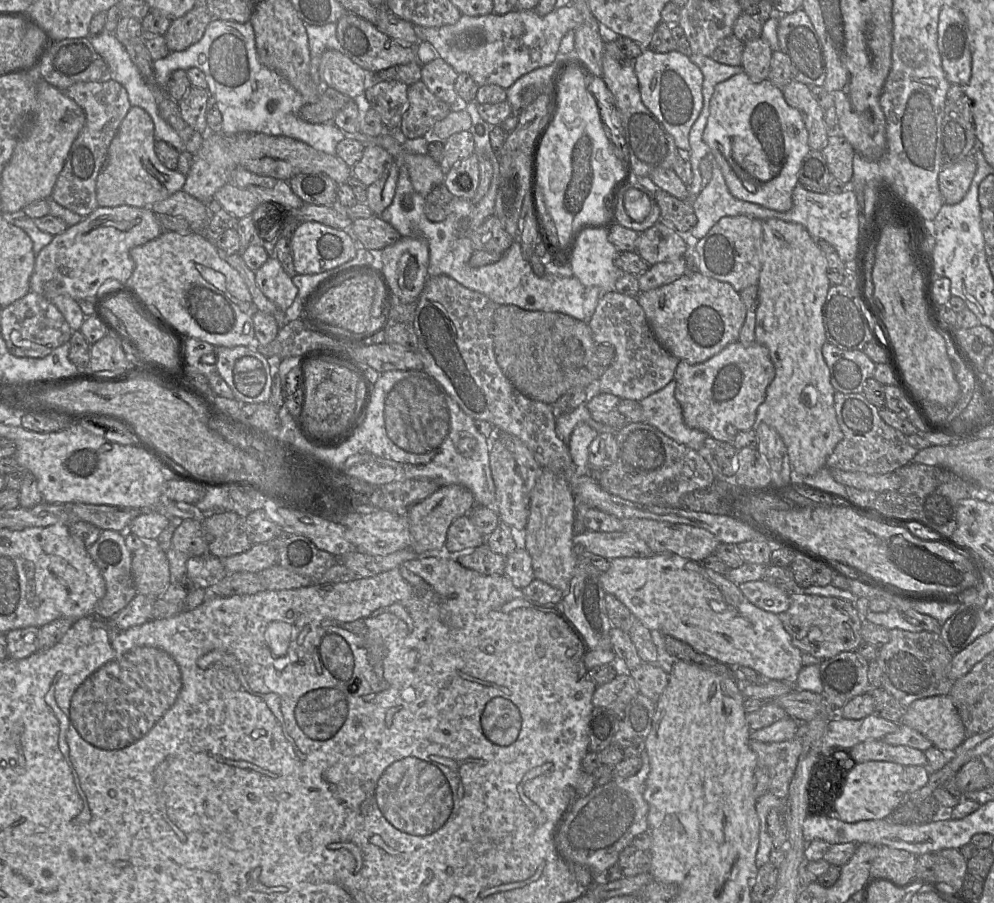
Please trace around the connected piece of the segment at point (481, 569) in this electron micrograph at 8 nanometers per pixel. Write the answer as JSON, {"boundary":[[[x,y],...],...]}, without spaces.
{"boundary":[[[485,543],[456,556],[455,560],[461,566],[483,575],[504,574],[506,565],[506,557],[492,552]]]}

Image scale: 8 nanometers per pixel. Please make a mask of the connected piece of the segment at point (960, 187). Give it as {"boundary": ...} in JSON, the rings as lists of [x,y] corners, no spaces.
{"boundary":[[[973,154],[941,169],[938,175],[938,186],[945,204],[953,205],[963,200],[976,170],[977,162]]]}

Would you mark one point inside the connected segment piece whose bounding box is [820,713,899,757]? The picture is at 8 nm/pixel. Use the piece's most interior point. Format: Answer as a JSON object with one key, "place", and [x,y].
{"place":[842,734]}

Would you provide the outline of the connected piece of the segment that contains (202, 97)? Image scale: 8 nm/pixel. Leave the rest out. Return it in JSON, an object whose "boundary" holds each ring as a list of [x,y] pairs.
{"boundary":[[[191,86],[185,96],[178,101],[183,120],[199,133],[208,131],[206,121],[209,92],[207,89]]]}

